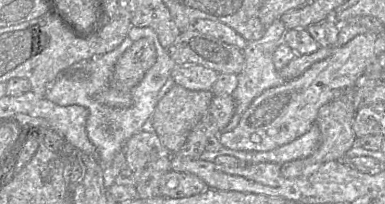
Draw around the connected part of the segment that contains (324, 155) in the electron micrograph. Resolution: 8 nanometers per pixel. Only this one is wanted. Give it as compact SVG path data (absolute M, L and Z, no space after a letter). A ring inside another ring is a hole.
M353 90L322 106L316 121L320 131L320 142L317 149L309 157L281 164L281 174L286 178L297 178L302 174L310 174L323 163L343 161L346 158L346 153L357 144L358 139L353 130L355 114L356 107L353 103Z

